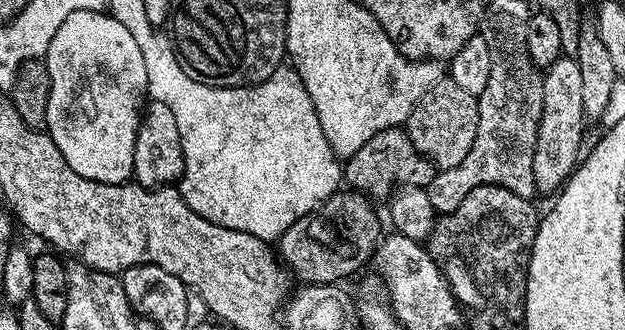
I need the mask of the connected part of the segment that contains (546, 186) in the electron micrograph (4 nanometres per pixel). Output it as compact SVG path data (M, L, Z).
M561 56L545 67L542 87L544 104L542 123L536 128L538 147L534 153L534 186L540 194L553 195L561 191L566 179L574 173L580 158L578 145L582 142L584 95L577 57Z

